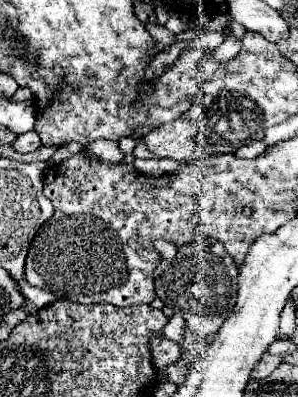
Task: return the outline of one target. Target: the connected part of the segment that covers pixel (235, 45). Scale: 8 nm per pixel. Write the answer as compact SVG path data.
M226 36L222 46L218 46L214 50L214 58L220 60L220 62L228 62L228 60L236 58L236 54L240 54L240 50L242 50L242 42L234 36Z

